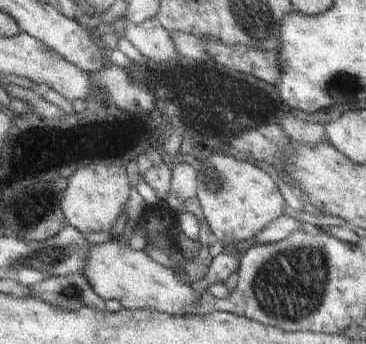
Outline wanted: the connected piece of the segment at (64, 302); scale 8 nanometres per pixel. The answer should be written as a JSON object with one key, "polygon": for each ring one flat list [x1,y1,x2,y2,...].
{"polygon":[[82,272,48,277,35,285,28,286,28,289,28,297,42,299,64,311,78,311,84,306,105,310,105,299,94,293,88,278]]}

